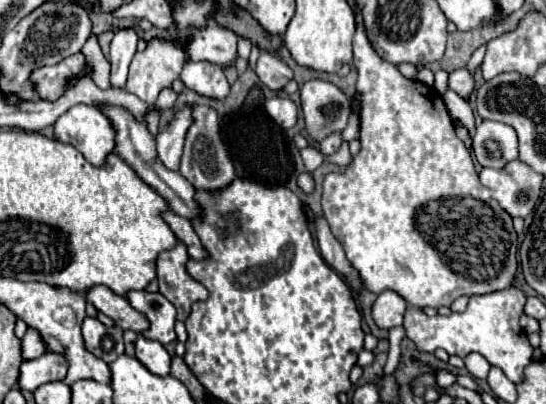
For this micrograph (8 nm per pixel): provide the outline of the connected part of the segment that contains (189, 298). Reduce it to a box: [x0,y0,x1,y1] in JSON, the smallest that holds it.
[157,242,209,322]

